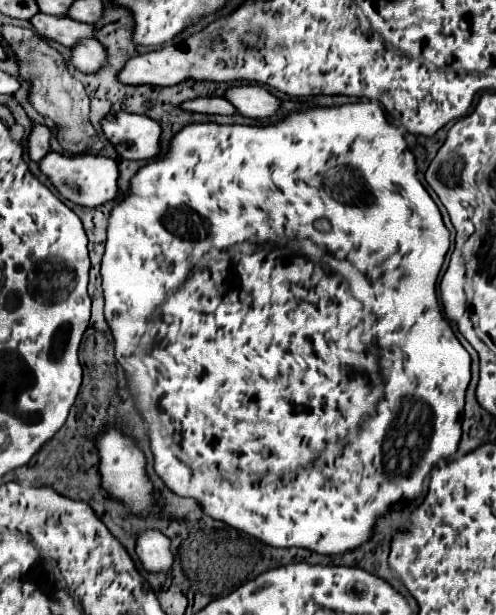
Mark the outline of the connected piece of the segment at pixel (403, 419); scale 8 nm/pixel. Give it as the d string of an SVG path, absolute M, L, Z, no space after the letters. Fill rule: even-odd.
M363 100L363 102L351 102L343 106L333 106L333 108L309 108L303 112L291 112L283 120L275 124L265 124L265 126L245 126L245 124L223 126L223 124L209 122L209 124L189 124L181 128L169 140L169 148L163 156L155 158L153 162L137 170L137 174L131 178L127 196L111 210L105 254L101 260L101 284L103 284L103 298L105 298L103 312L105 312L105 320L113 336L115 358L121 367L125 368L131 394L135 396L135 406L139 408L141 416L145 418L149 426L147 434L149 434L151 452L153 452L153 468L157 476L165 482L165 486L181 498L197 500L201 510L209 518L217 522L225 522L227 526L239 532L245 532L257 538L259 542L275 546L275 548L295 546L295 548L305 548L317 554L335 556L335 554L355 550L357 546L363 546L365 542L369 542L377 520L397 510L395 504L413 502L421 494L423 480L427 478L435 462L455 454L459 440L461 440L461 414L463 414L465 390L471 382L471 354L463 348L463 344L453 334L453 328L449 326L449 320L443 316L439 300L437 300L437 278L439 278L445 254L449 250L449 244L451 244L449 230L443 224L439 206L435 204L435 200L429 196L429 192L417 178L417 164L415 164L413 152L407 148L401 132L393 124L387 122L377 102ZM341 164L361 170L361 176L367 184L365 202L361 202L361 208L357 208L355 204L337 202L323 190L323 174L329 168L335 168ZM283 198L289 198L285 216L283 216ZM319 218L327 218L331 222L331 230L329 232L311 230L309 236L313 238L313 242L317 242L319 246L325 246L335 256L343 256L345 260L353 262L361 272L369 276L375 288L375 298L377 298L377 304L373 308L375 318L377 318L375 340L379 346L381 362L377 362L377 346L363 344L363 324L359 320L363 308L361 308L361 302L349 294L345 280L339 274L329 274L321 270L319 266L315 266L313 262L305 260L301 252L287 254L283 250L285 244L293 246L297 240L293 238L285 242L285 232L291 232L293 236L293 226L297 228L299 224L313 224ZM243 240L249 240L253 244L261 242L261 244L257 244L259 248L251 254L237 252L231 258L211 258L207 268L193 270L203 260L203 254L213 252L213 248L223 250L231 242L241 244ZM157 306L161 308L161 320L159 320L159 330L155 332L155 338L151 338L147 320ZM134 353L136 353L136 358L140 359L140 365L145 365L145 372L133 372L133 366L127 365L126 359ZM381 376L385 382L383 400L377 406L377 414L369 418L367 396L371 388L375 386L381 388Z

